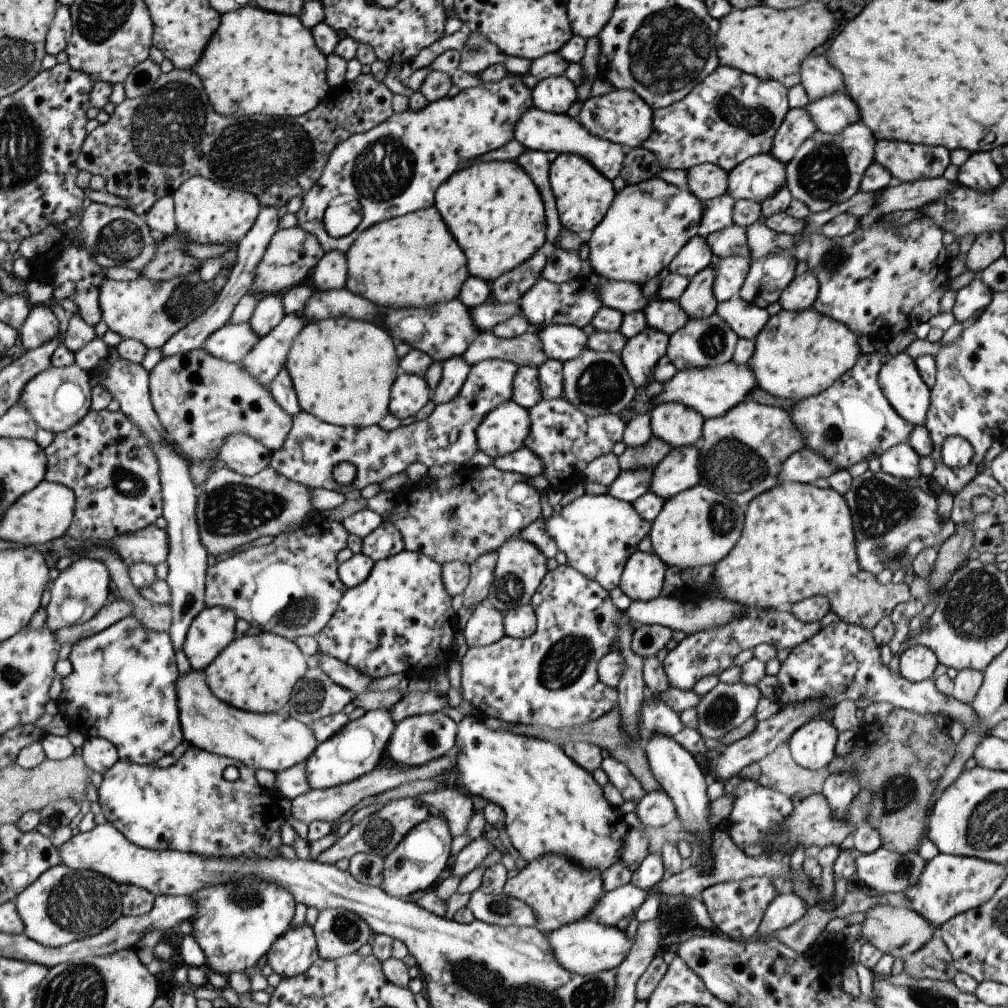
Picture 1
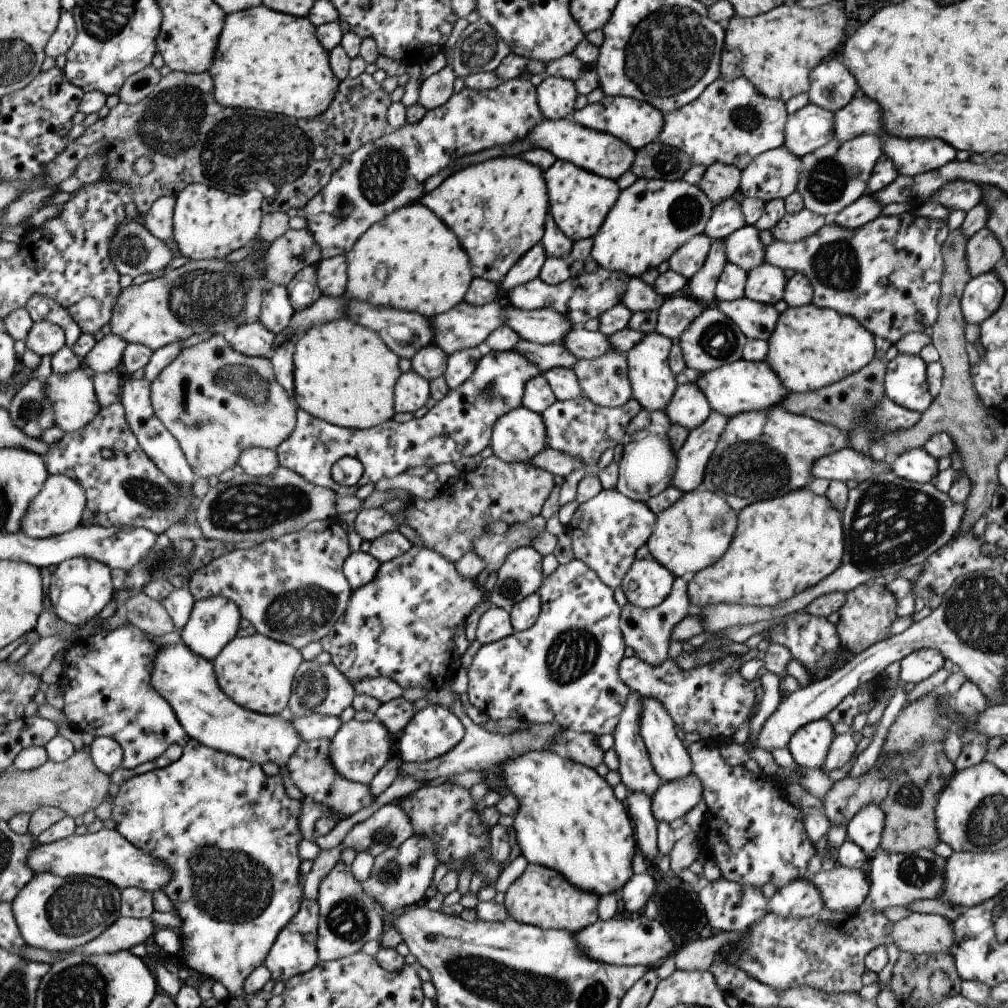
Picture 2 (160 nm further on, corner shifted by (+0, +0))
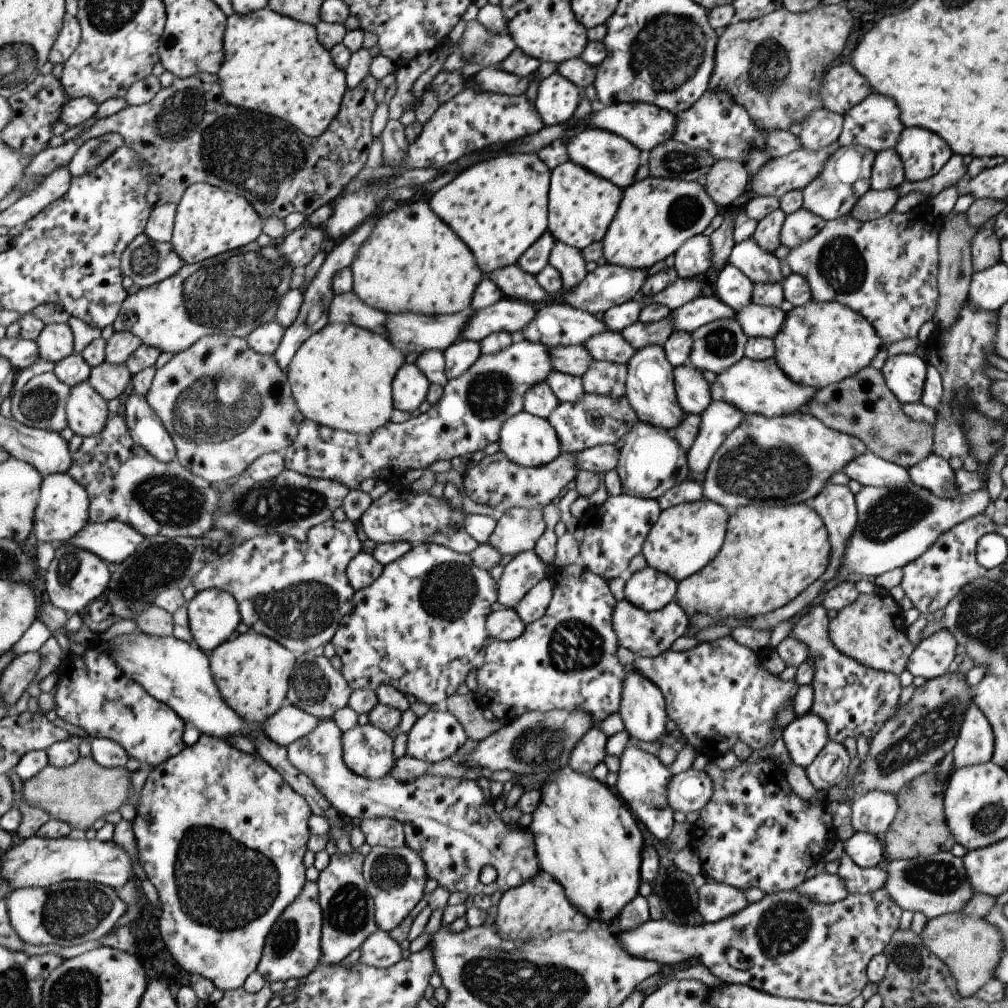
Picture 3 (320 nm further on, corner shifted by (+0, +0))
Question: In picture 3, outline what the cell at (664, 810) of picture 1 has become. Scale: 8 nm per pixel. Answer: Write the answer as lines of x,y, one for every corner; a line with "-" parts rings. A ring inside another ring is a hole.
689,767
683,772
674,774
667,783
666,801
672,811
697,812
711,798
713,792
712,780
702,769

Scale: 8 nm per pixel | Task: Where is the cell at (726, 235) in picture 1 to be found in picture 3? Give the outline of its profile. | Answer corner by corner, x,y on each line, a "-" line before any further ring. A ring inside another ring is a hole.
752,238
734,243
727,264
740,270
752,283
779,283
783,280
779,260
759,248

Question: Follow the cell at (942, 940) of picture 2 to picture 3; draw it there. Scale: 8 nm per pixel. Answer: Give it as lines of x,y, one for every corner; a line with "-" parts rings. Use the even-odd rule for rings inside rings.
961,911
944,914
928,920
918,935
922,943
945,963
961,997
975,996
986,982
995,979
994,970
1002,953
1002,936
985,919

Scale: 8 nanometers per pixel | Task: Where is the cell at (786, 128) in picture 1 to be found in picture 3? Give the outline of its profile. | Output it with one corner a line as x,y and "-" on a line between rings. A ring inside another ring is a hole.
825,108
808,113
799,124
801,132
796,135
801,148
816,151
834,143
841,132
843,117

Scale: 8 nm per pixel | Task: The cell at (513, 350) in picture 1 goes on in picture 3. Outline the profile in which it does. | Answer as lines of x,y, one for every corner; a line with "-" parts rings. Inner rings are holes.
557,345
548,348
553,371
582,377
594,361
583,345

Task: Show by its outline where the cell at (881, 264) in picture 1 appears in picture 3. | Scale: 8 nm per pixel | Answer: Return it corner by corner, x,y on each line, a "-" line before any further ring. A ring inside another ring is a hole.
893,210
885,213
876,219
868,221
858,221
851,215
841,215
833,220
825,221
823,228
815,236
809,240
802,242
799,246
792,248
786,257
783,259
789,266
792,273
801,275
810,288
810,298
816,303
824,303
835,301
839,304
848,306
853,312
859,313
867,322
875,329
877,336
882,340
885,346
891,342
897,342
902,338
916,337
919,326
926,320
931,320
934,316
934,310
938,301
938,288
936,283
936,276
938,275
938,233
933,226
930,218
926,214
922,216
913,216
910,211
900,213

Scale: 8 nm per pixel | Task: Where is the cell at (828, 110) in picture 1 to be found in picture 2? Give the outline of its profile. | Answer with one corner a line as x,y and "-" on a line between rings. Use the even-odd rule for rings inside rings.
863,94
853,97
843,108
834,112
834,137
840,143
859,135
876,136
881,145
887,138
882,129
879,104

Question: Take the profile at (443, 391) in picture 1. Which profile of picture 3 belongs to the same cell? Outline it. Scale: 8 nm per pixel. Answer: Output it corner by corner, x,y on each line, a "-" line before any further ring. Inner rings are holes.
463,339
450,344
442,353
444,373
449,380
457,378
462,372
465,372
482,352
478,342

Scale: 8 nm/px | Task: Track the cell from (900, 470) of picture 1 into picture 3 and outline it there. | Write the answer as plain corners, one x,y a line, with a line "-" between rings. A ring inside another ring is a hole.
930,453
916,465
909,467
906,473
911,483
936,497
951,499
959,494
954,483
954,472
947,460
936,454

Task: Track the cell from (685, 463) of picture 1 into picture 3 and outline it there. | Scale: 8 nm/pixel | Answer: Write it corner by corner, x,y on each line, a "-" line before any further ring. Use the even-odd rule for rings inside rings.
724,400
711,401
700,414
700,427
685,451
689,472
699,474
707,468
712,454
723,439
741,422
745,413

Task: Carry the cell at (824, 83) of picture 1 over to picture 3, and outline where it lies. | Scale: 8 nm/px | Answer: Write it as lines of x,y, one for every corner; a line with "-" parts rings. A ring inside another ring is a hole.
850,63
827,68
821,79
822,106
838,115
844,115
871,92
868,80
855,72

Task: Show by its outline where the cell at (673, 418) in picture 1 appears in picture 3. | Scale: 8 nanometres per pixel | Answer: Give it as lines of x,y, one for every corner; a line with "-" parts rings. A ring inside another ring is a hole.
689,363
676,366
672,375
675,396
684,414
701,414
712,401
710,383

